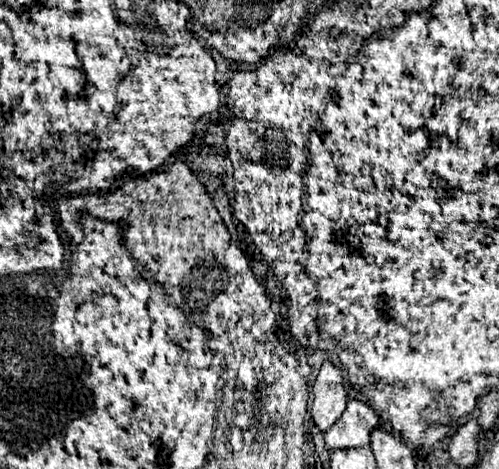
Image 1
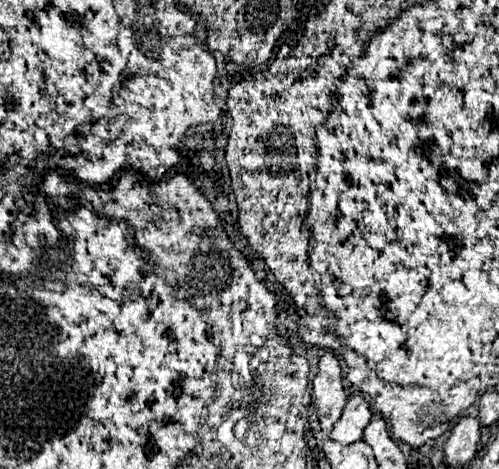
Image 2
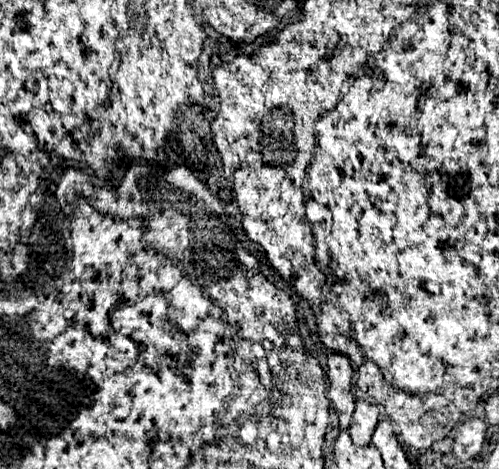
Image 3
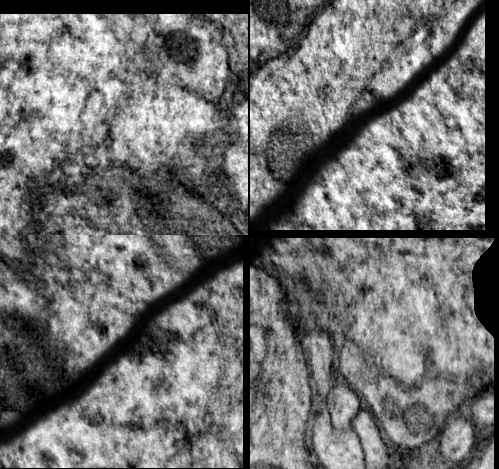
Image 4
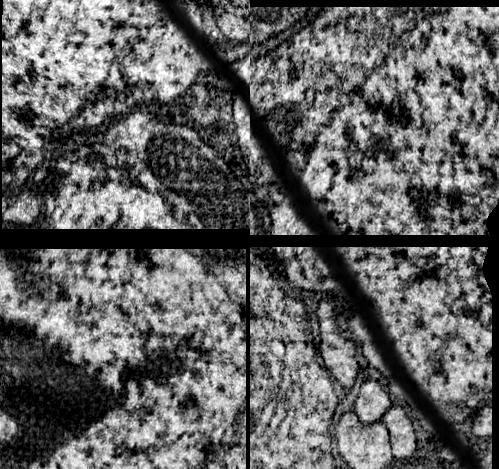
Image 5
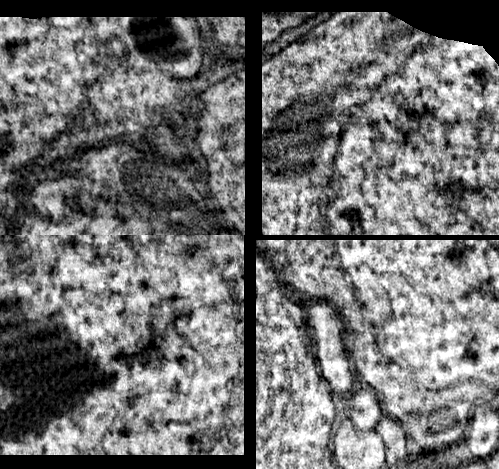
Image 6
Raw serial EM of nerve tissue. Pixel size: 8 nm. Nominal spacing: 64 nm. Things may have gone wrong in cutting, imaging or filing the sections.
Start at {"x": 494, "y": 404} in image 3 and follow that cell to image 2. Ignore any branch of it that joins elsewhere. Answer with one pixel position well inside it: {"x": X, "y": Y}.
{"x": 494, "y": 405}

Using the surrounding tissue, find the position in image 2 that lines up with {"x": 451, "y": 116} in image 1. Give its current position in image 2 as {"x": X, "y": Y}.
{"x": 452, "y": 103}

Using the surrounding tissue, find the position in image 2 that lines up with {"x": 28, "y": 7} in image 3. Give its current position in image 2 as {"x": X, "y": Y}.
{"x": 17, "y": 23}

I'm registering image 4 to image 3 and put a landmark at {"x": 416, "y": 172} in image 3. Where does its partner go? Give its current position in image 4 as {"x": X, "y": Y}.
{"x": 392, "y": 148}

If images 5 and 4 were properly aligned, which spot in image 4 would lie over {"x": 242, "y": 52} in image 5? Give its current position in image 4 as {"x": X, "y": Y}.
{"x": 254, "y": 66}

